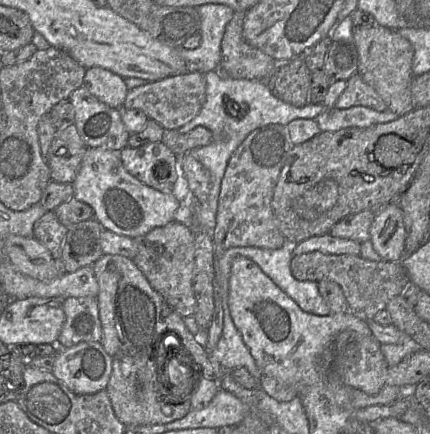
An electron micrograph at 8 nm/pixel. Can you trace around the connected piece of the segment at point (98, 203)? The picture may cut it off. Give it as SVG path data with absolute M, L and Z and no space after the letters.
M101 147L87 149L72 185L73 197L93 209L94 218L104 229L130 238L175 221L175 213L181 206L171 193L157 191L130 175L123 167L120 151Z

